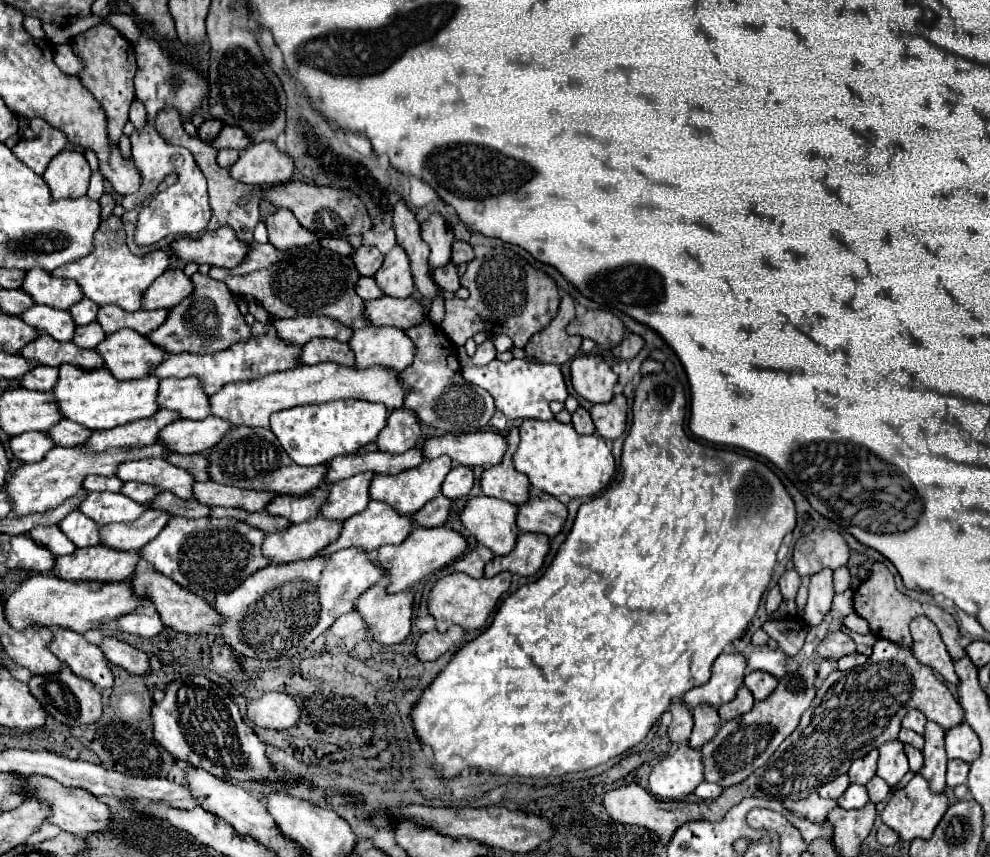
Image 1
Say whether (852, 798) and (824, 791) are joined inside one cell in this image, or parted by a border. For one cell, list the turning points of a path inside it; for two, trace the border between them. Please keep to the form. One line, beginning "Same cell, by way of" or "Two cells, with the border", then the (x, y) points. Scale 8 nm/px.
Two cells, with the border (836, 801), (838, 798), (840, 798), (842, 794), (844, 794), (844, 792), (846, 792), (848, 786), (850, 786), (851, 783)

